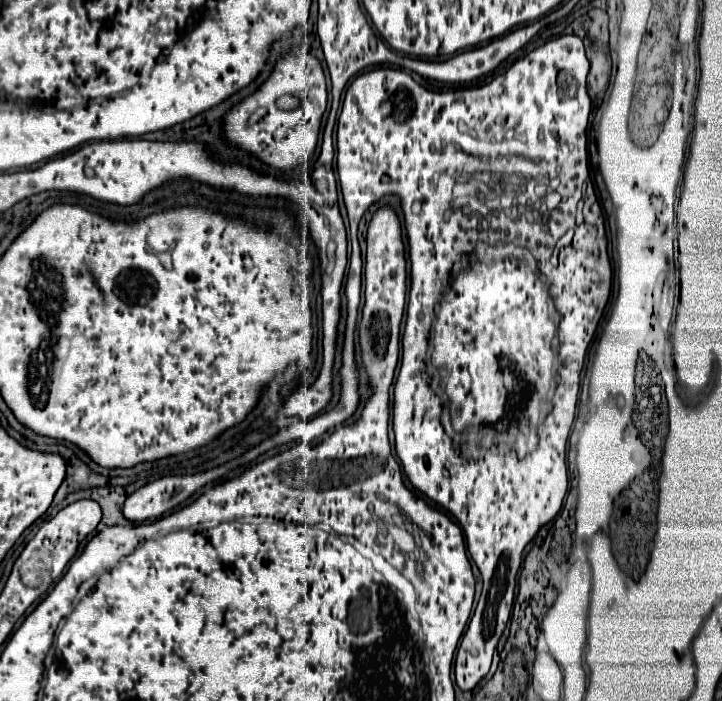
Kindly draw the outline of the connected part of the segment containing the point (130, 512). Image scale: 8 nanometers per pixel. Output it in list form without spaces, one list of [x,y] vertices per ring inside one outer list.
[[[275,438],[265,440],[263,444],[259,444],[259,446],[255,446],[253,450],[249,450],[247,454],[243,454],[239,460],[233,460],[233,462],[229,462],[229,464],[225,464],[225,466],[219,466],[219,468],[209,470],[209,472],[203,472],[203,474],[193,474],[193,476],[165,476],[165,478],[159,478],[159,480],[155,480],[155,482],[151,482],[151,484],[139,488],[137,492],[133,492],[133,494],[125,500],[123,516],[125,516],[129,522],[133,522],[133,524],[143,524],[143,522],[159,520],[163,514],[167,514],[167,512],[171,512],[173,508],[177,508],[181,502],[185,502],[189,496],[193,496],[193,494],[195,494],[197,490],[201,490],[203,486],[213,484],[215,480],[227,476],[229,472],[233,472],[233,470],[239,468],[239,466],[245,466],[245,464],[255,462],[261,454],[265,454],[265,452],[269,452],[269,450],[281,446],[281,444],[289,444],[289,442],[285,442],[285,440],[291,440],[291,438],[279,438],[279,440],[281,440],[281,442],[275,442]]]

